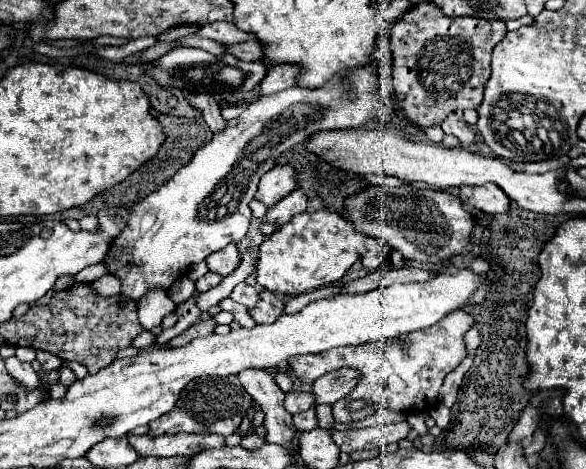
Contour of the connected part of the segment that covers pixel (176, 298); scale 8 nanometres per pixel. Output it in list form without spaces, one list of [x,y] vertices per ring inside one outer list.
[[[183,276],[168,290],[169,297],[178,305],[185,302],[195,291],[195,281]]]

